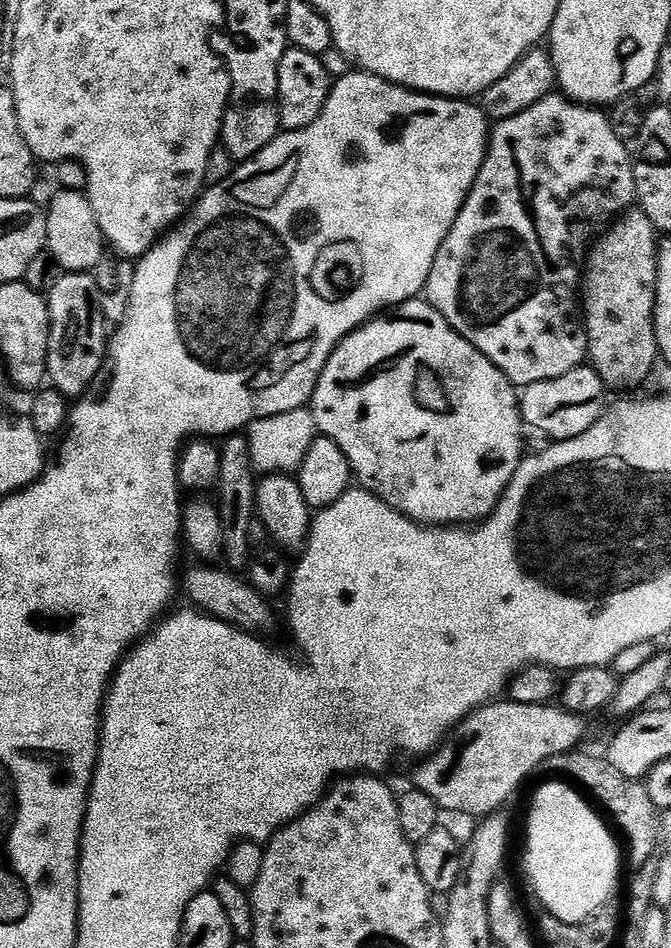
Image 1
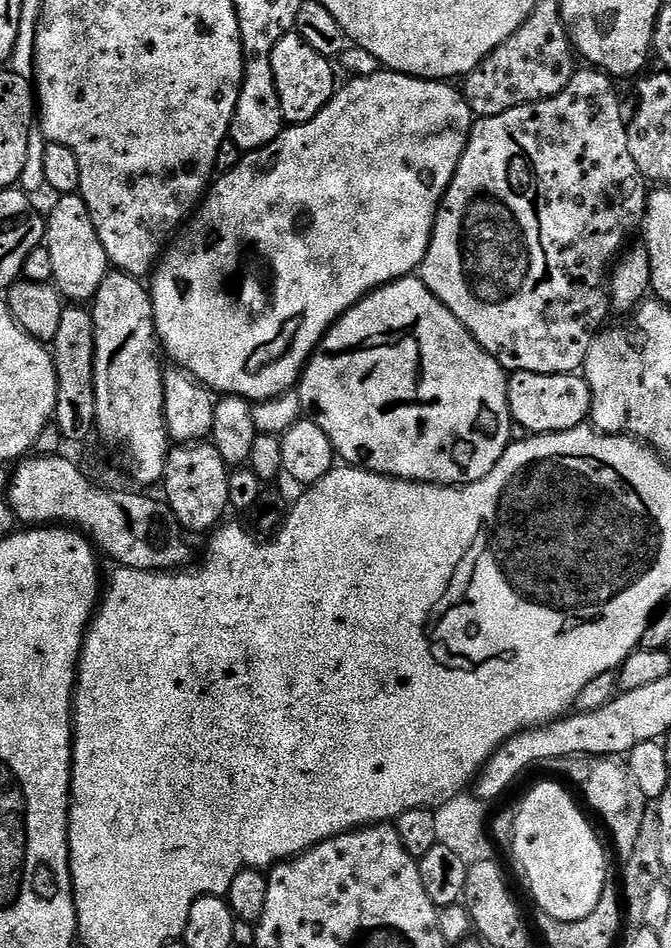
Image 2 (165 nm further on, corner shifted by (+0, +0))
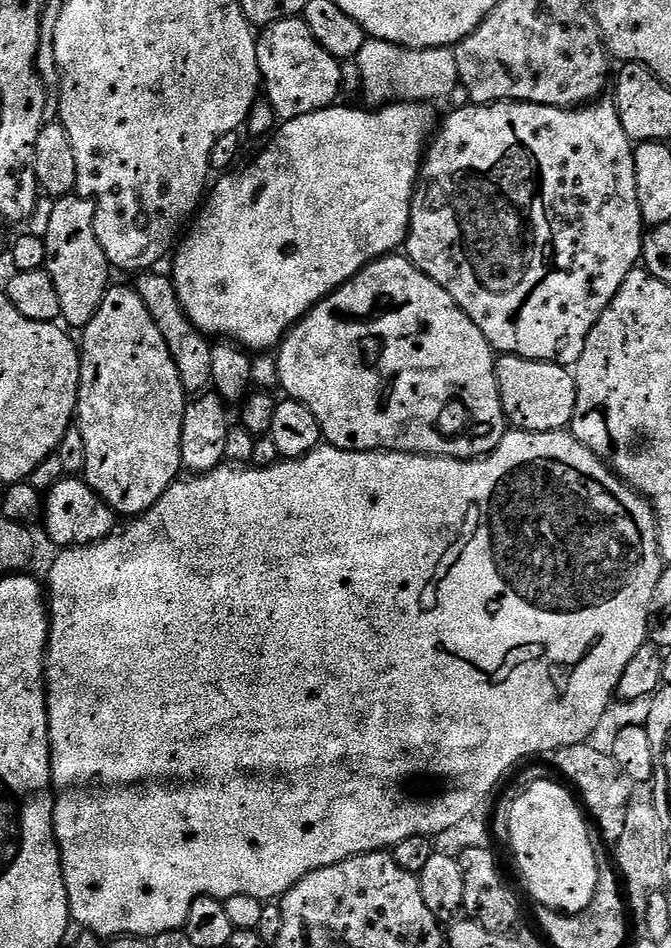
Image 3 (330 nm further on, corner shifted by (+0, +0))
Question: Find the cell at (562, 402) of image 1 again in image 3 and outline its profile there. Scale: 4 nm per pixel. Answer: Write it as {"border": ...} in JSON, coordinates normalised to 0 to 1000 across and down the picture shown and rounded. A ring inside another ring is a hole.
{"border":[[[750,373],[738,379],[751,441],[765,453],[778,456],[832,456],[851,448],[858,427],[858,399],[842,385]]]}

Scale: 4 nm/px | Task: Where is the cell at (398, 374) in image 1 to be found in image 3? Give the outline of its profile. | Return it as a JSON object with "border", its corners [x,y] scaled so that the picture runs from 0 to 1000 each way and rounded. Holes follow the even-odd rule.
{"border":[[[580,268],[554,278],[547,278],[528,293],[522,293],[504,306],[483,316],[475,316],[443,342],[435,343],[428,354],[417,360],[410,372],[414,382],[414,399],[422,417],[456,427],[462,437],[474,441],[477,459],[496,473],[517,477],[614,477],[618,481],[669,481],[678,485],[706,485],[726,481],[751,465],[754,444],[745,412],[739,402],[739,379],[727,359],[700,340],[700,335],[635,289],[624,287],[602,268]]]}

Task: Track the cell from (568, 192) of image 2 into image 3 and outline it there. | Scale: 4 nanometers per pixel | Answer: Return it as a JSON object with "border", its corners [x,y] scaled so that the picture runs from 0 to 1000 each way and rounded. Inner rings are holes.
{"border":[[[894,103],[887,108],[878,109],[875,112],[860,112],[855,114],[821,114],[820,112],[808,112],[806,110],[776,110],[773,108],[696,112],[697,114],[686,114],[681,118],[671,119],[663,127],[660,123],[653,138],[642,145],[641,151],[636,153],[635,164],[630,166],[626,175],[626,188],[620,191],[620,203],[614,206],[611,238],[608,239],[608,251],[599,258],[601,265],[624,287],[635,289],[647,299],[659,302],[659,306],[665,306],[665,310],[671,310],[671,314],[677,314],[681,323],[700,335],[700,340],[706,340],[706,344],[712,344],[712,348],[718,348],[718,352],[727,359],[727,363],[741,372],[754,376],[776,376],[785,380],[811,380],[817,384],[857,386],[867,373],[867,369],[873,365],[873,357],[879,352],[879,348],[885,348],[891,335],[906,326],[909,319],[921,310],[927,297],[933,297],[936,290],[949,286],[951,280],[955,277],[963,237],[951,217],[951,200],[945,192],[945,149],[933,141],[933,137],[927,137],[927,129],[921,124],[917,104],[900,104]]]}

